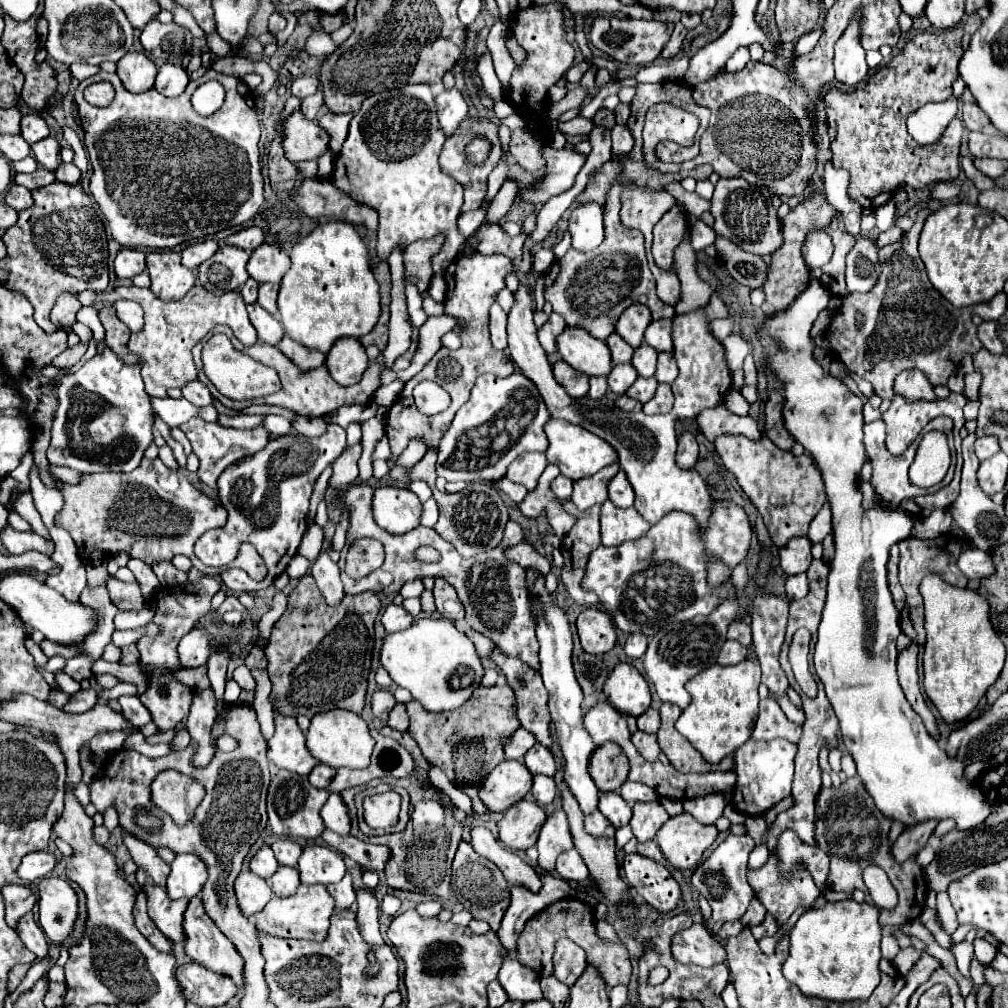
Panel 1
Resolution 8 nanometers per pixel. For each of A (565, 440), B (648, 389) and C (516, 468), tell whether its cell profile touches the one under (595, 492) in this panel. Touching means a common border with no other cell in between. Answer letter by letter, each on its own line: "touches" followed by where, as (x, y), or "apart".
A: touches (596, 472)
B: apart
C: apart

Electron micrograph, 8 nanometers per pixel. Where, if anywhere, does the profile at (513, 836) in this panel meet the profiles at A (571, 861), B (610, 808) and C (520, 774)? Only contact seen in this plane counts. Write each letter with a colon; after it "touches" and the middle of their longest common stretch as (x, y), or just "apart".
A: apart
B: apart
C: touches (513, 805)

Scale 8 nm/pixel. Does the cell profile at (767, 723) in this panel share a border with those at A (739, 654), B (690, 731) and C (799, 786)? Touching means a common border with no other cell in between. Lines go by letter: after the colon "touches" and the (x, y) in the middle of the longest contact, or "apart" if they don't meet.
A: apart
B: touches (755, 721)
C: touches (800, 736)

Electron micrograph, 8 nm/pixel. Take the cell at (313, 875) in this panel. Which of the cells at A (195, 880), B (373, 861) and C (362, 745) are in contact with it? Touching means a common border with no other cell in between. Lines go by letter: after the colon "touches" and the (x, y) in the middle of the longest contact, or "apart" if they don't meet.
A: apart
B: touches (333, 848)
C: apart

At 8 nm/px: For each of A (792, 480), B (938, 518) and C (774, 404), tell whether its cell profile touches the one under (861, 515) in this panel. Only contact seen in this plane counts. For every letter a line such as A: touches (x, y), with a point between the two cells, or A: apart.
A: touches (820, 475)
B: touches (912, 526)
C: touches (783, 419)

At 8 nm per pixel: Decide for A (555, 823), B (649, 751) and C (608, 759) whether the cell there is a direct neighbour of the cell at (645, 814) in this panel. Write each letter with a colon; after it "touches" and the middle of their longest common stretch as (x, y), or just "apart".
A: apart
B: apart
C: apart

